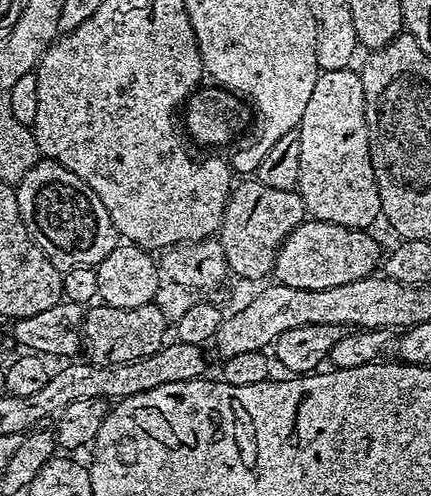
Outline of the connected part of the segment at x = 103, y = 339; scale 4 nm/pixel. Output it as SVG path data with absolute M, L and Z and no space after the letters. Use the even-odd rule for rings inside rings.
M154 302L141 308L113 308L95 304L83 315L83 345L92 366L116 366L153 356L168 341L169 320ZM168 334L168 335L167 335Z

